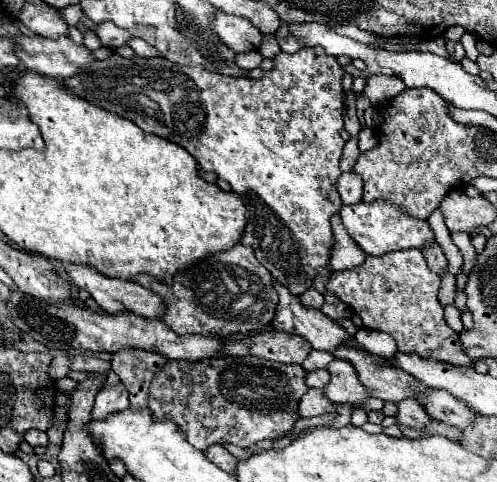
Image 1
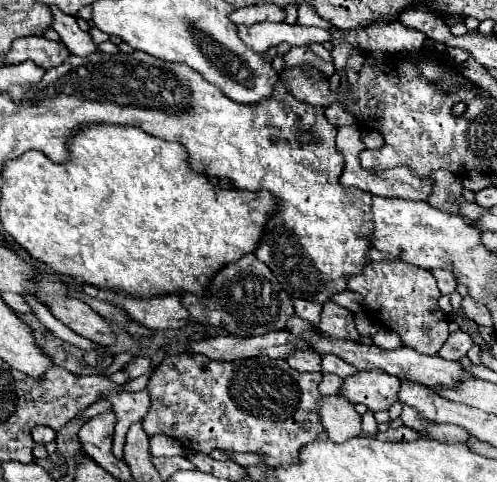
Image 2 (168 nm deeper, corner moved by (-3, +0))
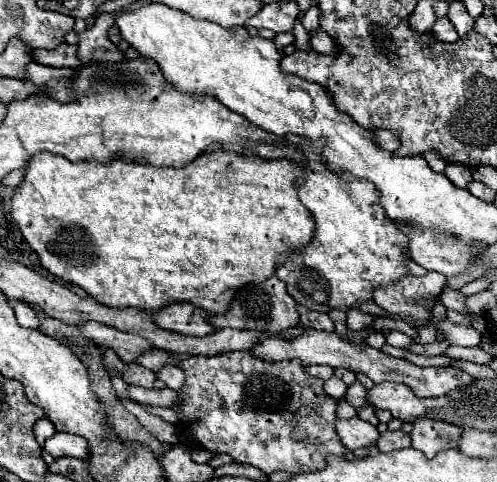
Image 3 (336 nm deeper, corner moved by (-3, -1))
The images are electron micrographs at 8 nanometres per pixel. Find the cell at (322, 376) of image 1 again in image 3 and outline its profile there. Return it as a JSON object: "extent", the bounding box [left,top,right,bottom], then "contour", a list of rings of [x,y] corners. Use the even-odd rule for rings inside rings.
{"extent":[324,376,348,400],"contour":[[[332,376],[330,380],[324,382],[324,392],[326,392],[330,398],[334,398],[334,400],[344,398],[344,396],[346,396],[346,390],[348,390],[348,386],[346,386],[340,378],[336,378],[336,376]]]}

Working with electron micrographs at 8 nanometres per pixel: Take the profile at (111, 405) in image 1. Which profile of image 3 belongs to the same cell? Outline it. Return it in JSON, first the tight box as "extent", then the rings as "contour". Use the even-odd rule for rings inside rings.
{"extent":[44,432,90,458],"contour":[[[58,432],[56,436],[52,436],[50,440],[46,440],[44,450],[50,452],[50,456],[60,458],[60,456],[74,456],[74,458],[90,458],[90,448],[88,448],[88,440],[76,434],[68,434],[68,432]]]}

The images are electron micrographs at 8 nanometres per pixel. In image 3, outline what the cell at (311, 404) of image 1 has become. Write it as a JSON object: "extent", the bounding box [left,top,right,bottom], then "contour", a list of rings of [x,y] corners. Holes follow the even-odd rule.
{"extent":[336,416,378,450],"contour":[[[354,416],[350,420],[336,418],[336,434],[340,436],[342,444],[348,450],[364,448],[364,446],[376,444],[376,440],[378,440],[378,430],[358,416]]]}

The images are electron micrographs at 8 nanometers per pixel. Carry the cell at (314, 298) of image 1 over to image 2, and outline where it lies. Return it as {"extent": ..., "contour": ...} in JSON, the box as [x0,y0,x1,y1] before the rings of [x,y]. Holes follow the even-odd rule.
{"extent":[294,299,322,325],"contour":[[[296,299],[296,301],[294,301],[294,309],[296,309],[296,315],[302,317],[304,321],[308,321],[308,323],[312,323],[312,325],[318,325],[318,323],[320,323],[322,305],[312,303],[312,301],[300,301],[300,299]]]}

